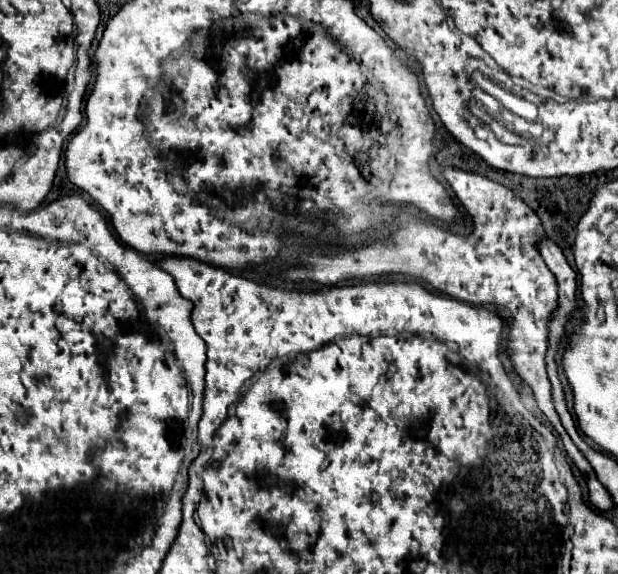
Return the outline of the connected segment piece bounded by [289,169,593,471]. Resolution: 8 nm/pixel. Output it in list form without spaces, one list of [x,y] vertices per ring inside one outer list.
[[[445,169],[445,179],[455,191],[461,205],[473,219],[473,233],[461,237],[433,227],[415,219],[411,213],[399,213],[399,229],[385,243],[369,243],[343,255],[323,257],[311,255],[305,257],[301,269],[289,271],[289,279],[306,279],[332,286],[346,280],[362,280],[379,277],[381,273],[407,273],[429,281],[435,289],[451,295],[453,299],[471,303],[471,305],[497,305],[507,307],[513,317],[513,327],[509,331],[509,351],[511,361],[521,375],[521,379],[531,385],[535,393],[537,407],[557,429],[567,455],[575,461],[581,471],[593,471],[585,455],[567,435],[561,419],[553,407],[551,383],[547,377],[547,335],[549,321],[553,311],[559,307],[557,281],[553,273],[545,267],[545,261],[539,253],[539,241],[545,237],[541,221],[535,211],[525,205],[511,189],[461,169]]]

